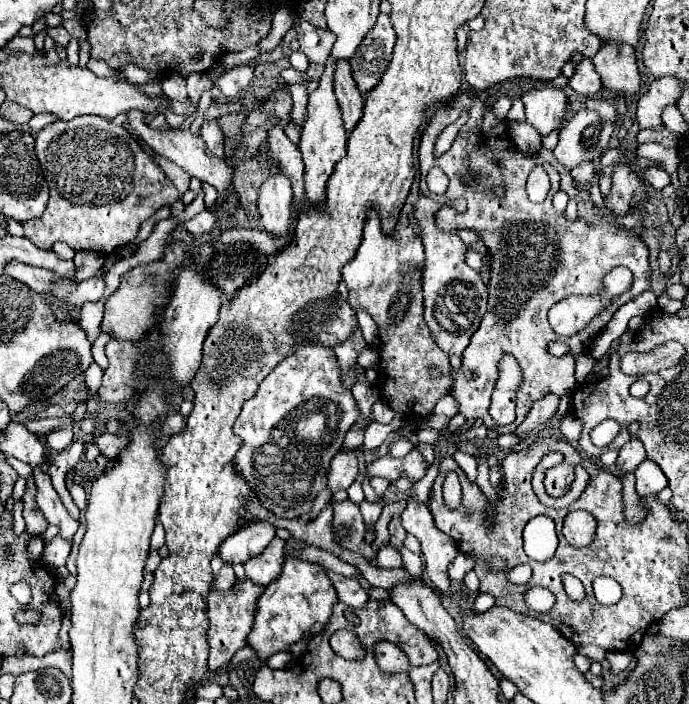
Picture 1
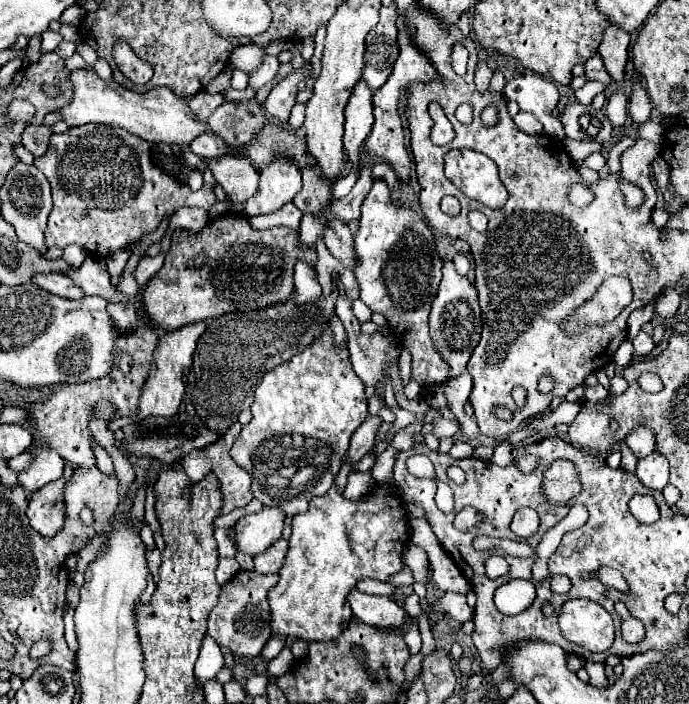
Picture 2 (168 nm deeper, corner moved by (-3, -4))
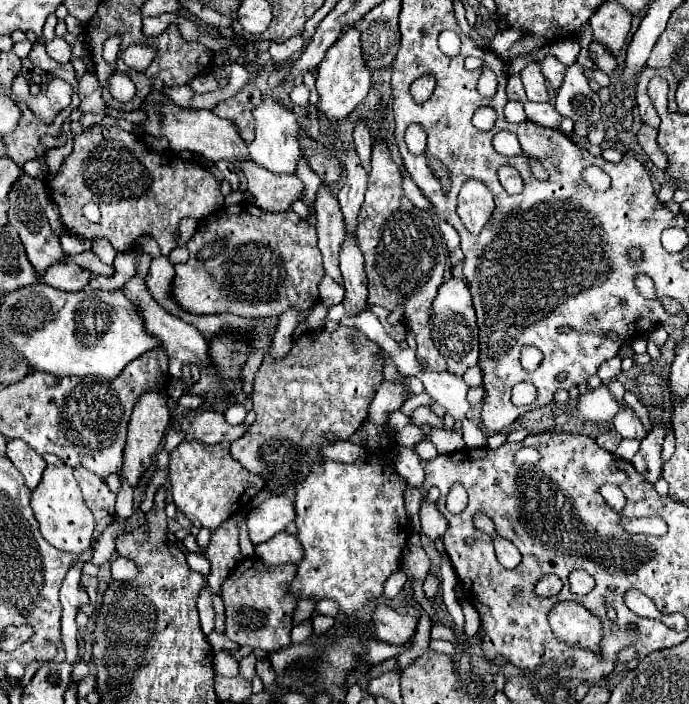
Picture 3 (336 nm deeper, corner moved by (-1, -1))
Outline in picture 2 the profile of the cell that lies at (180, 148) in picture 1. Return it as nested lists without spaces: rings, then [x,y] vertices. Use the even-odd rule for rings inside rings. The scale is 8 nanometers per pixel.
[[[234,155],[204,159],[204,163],[212,171],[216,183],[226,191],[230,211],[244,213],[246,199],[258,191],[258,169],[254,169],[248,159]]]

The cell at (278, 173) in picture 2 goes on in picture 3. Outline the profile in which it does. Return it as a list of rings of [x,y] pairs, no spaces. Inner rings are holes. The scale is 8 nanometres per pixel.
[[[262,98],[262,102],[254,108],[254,124],[256,124],[256,138],[248,146],[252,160],[274,172],[274,174],[294,174],[296,162],[300,160],[300,146],[298,146],[298,122],[292,110],[288,110],[282,102],[274,98]]]

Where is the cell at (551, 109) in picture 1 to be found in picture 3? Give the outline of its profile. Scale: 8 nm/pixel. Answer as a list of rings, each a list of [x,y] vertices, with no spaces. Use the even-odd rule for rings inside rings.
[[[530,62],[522,72],[522,82],[524,90],[530,102],[548,102],[548,88],[546,88],[546,78],[538,66],[538,62]]]

